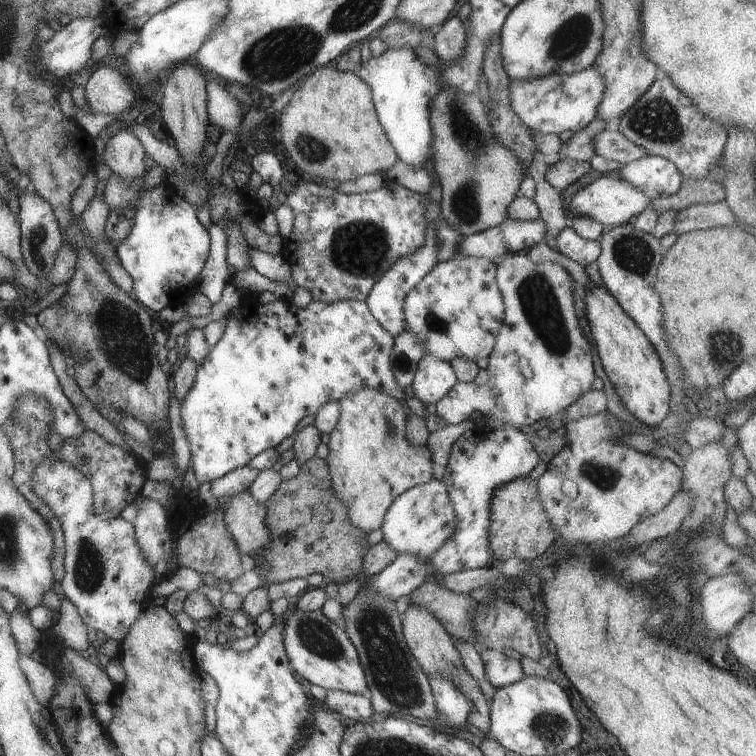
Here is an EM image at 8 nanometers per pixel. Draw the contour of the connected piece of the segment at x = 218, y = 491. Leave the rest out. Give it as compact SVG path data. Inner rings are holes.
M249 465L237 467L227 474L212 480L210 483L210 492L216 499L219 497L232 497L233 495L247 492L249 485L256 479L257 469Z

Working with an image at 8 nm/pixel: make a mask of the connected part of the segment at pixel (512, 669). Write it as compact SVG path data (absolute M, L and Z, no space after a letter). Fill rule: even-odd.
M480 649L480 657L487 682L496 689L507 686L524 675L519 660L503 655L501 651Z

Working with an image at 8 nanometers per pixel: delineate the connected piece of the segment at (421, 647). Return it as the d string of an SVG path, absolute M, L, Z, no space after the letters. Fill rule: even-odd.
M413 605L408 606L406 611L401 616L402 619L402 633L411 651L411 654L415 657L421 670L429 675L444 675L458 687L458 689L472 701L472 710L467 718L466 727L475 731L481 737L489 735L489 723L490 723L490 706L489 701L485 698L485 695L481 692L477 681L465 670L462 665L459 653L454 647L454 642L451 636L447 634L447 631L442 627L442 624L429 612Z

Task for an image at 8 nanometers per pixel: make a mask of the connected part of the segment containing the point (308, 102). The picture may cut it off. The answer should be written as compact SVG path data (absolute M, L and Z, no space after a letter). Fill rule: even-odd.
M323 65L308 74L280 110L281 144L293 164L322 181L355 180L363 174L386 172L398 159L379 124L370 88L352 72Z

